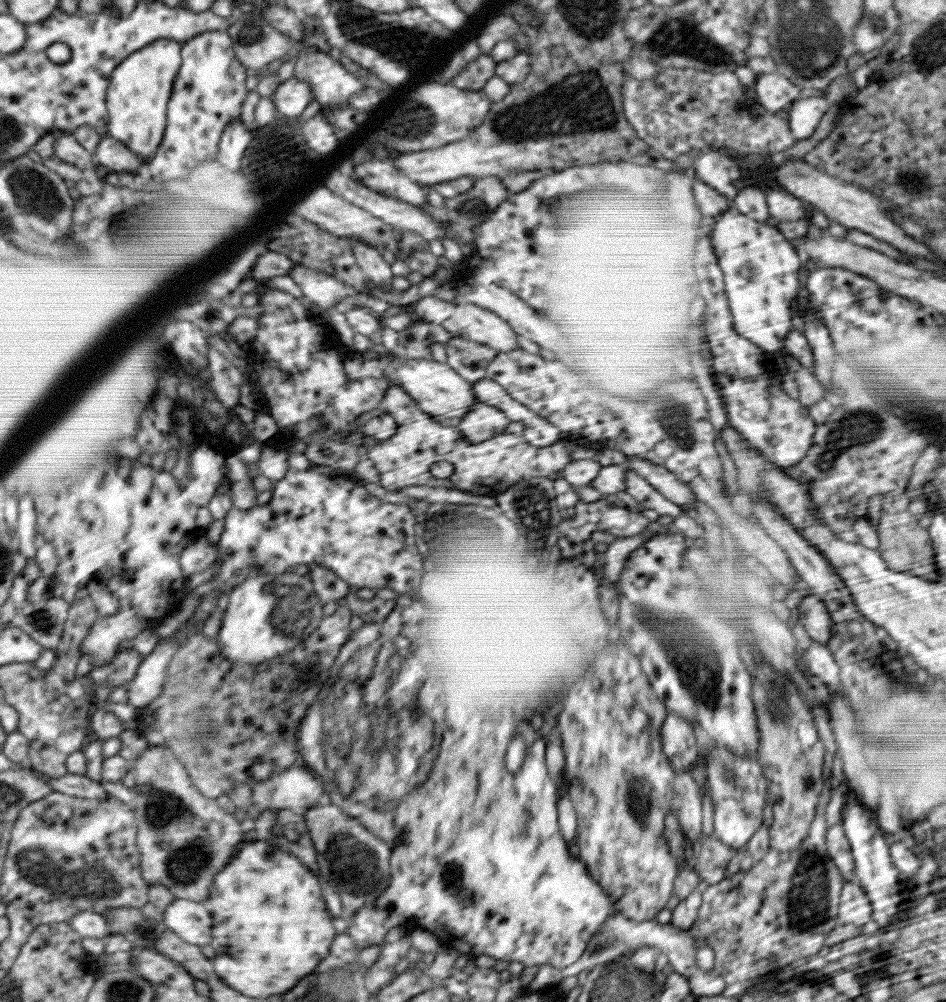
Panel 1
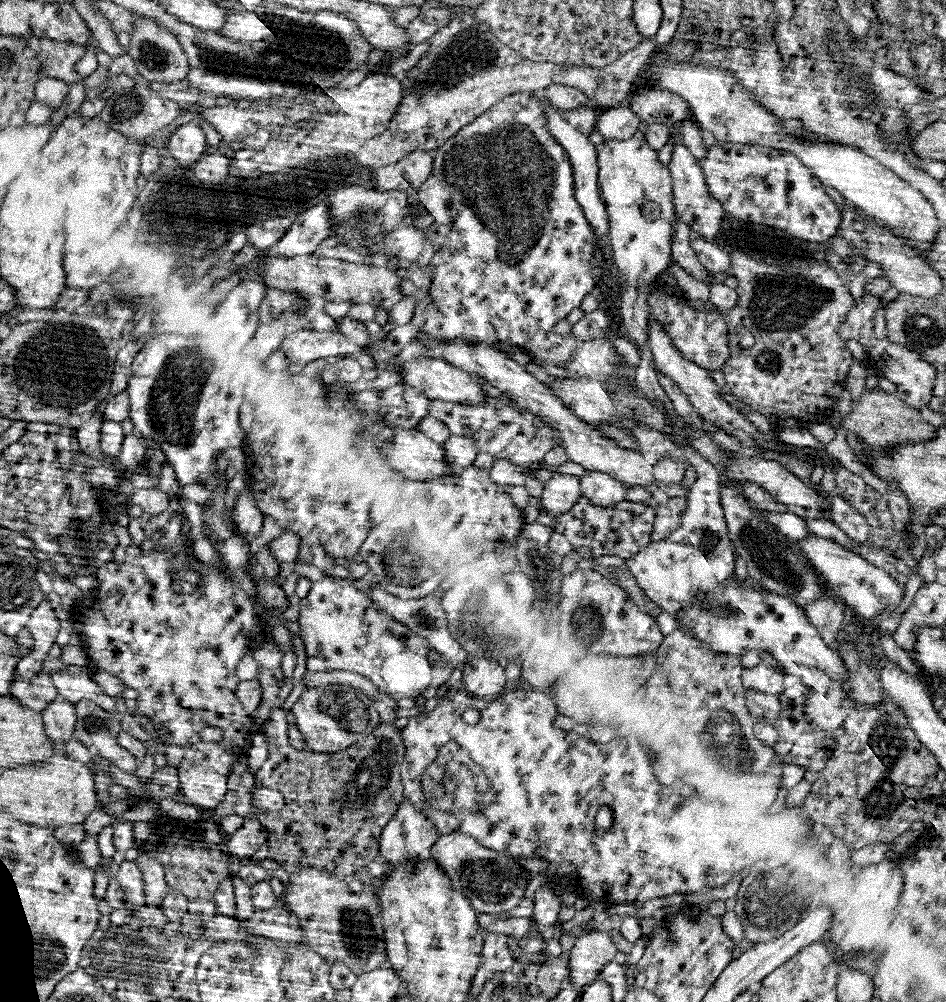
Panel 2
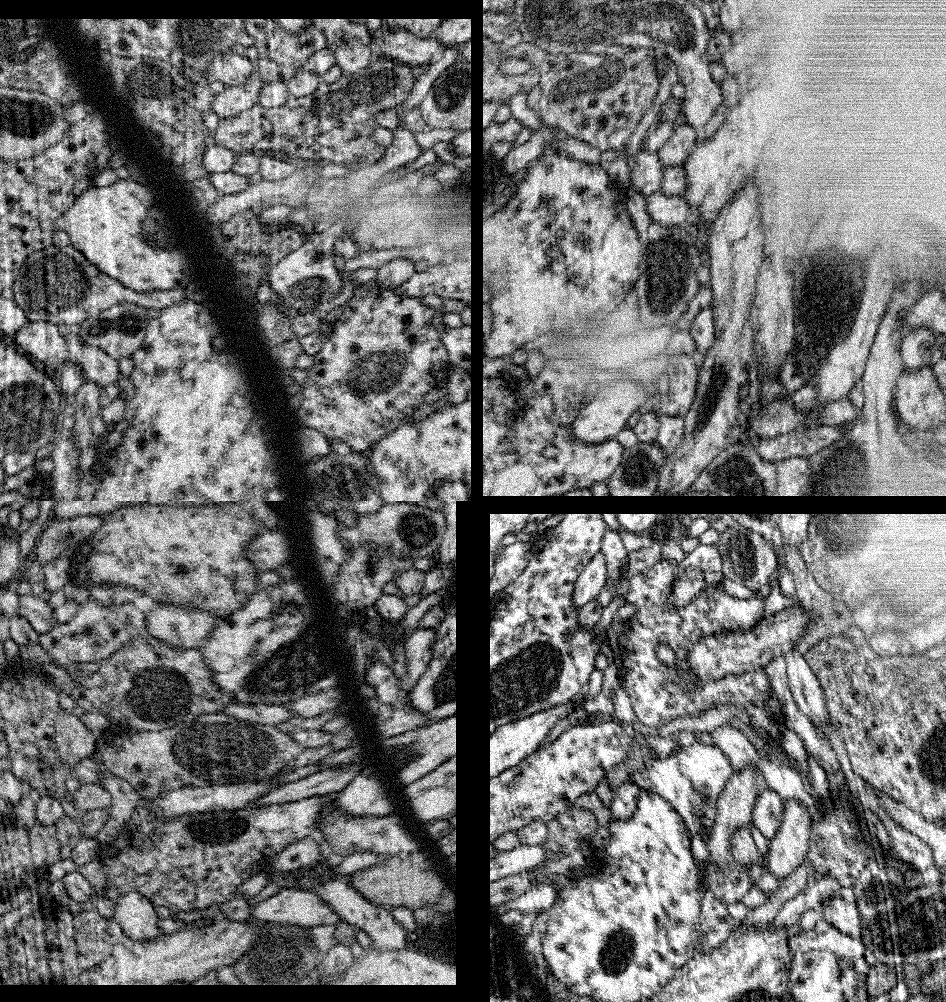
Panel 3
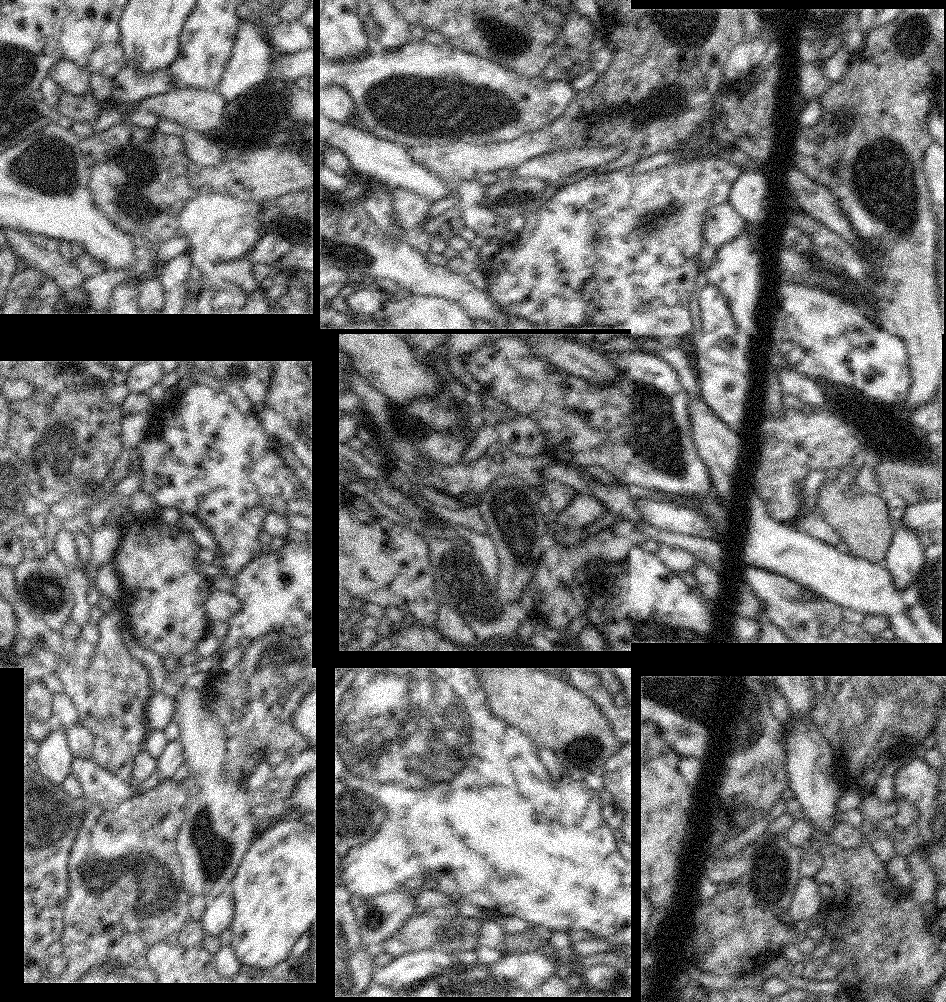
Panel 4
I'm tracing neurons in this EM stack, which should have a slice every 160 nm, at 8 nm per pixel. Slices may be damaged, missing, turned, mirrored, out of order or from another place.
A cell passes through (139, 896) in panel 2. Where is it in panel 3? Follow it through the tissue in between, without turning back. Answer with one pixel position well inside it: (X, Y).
(231, 69)

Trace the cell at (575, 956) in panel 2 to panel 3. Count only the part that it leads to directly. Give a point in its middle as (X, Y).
(41, 342)

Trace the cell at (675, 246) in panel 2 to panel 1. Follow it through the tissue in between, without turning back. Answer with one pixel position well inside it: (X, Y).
(811, 390)

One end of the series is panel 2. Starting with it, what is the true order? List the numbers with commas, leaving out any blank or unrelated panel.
2, 1, 4, 3

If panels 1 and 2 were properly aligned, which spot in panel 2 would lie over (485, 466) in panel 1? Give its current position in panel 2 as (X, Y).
(463, 525)

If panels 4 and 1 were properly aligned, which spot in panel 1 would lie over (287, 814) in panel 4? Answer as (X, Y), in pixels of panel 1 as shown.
(259, 852)

